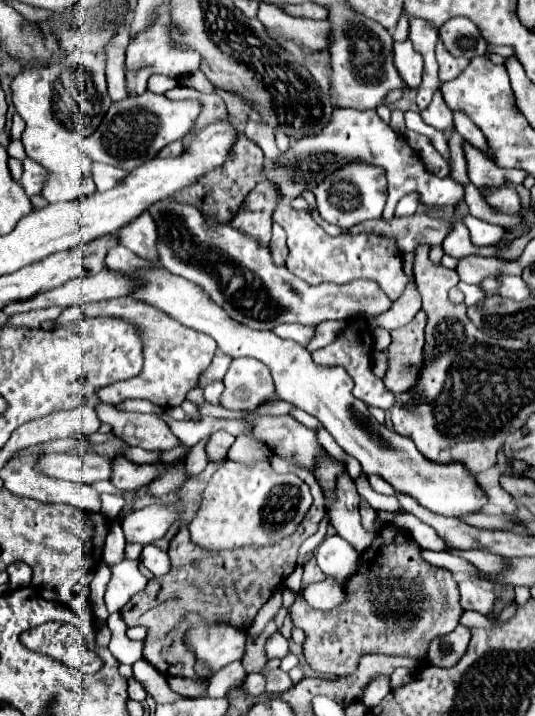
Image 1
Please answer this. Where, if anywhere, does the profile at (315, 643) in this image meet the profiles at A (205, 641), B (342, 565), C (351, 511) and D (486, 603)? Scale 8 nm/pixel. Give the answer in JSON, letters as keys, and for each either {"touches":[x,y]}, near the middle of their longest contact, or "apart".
{"A":"apart","B":{"touches":[356,573]},"C":{"touches":[371,544]},"D":{"touches":[458,596]}}

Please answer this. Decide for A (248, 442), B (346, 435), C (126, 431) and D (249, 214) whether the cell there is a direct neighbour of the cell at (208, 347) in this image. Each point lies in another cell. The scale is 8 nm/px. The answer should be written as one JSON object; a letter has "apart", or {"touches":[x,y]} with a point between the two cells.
{"A":"apart","B":{"touches":[193,329]},"C":{"touches":[107,402]},"D":"apart"}

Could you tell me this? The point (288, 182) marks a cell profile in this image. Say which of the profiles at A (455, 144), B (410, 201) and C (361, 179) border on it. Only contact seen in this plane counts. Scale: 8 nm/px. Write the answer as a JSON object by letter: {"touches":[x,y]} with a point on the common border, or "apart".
{"A":{"touches":[455,181]},"B":{"touches":[403,196]},"C":{"touches":[364,164]}}

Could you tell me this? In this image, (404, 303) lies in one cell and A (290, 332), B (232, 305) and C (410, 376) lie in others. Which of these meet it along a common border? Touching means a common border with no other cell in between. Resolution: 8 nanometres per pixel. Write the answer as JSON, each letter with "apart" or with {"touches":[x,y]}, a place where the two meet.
{"A":"apart","B":{"touches":[381,313]},"C":{"touches":[408,323]}}

